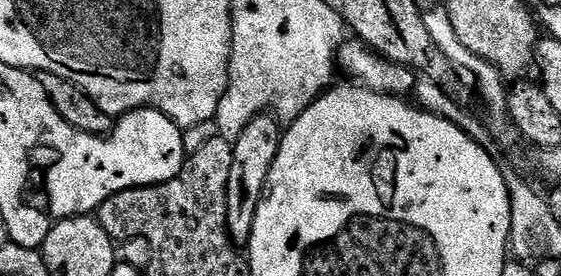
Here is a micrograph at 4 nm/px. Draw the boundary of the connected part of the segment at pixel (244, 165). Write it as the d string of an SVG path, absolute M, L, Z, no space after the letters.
M262 115L253 119L243 131L243 135L239 135L239 139L233 142L231 179L227 179L226 227L234 242L248 242L255 227L255 215L259 211L259 203L265 197L265 184L269 181L271 167L279 155L282 136L282 122L278 121L276 116Z

